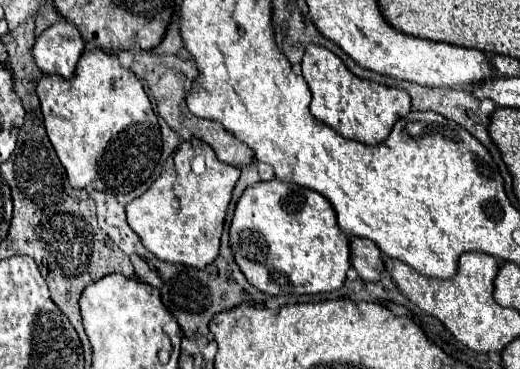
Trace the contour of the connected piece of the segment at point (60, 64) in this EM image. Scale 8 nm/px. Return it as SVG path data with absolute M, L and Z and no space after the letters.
M59 19L37 37L33 45L33 59L43 73L69 79L75 73L83 47L85 43L79 31L71 23Z

